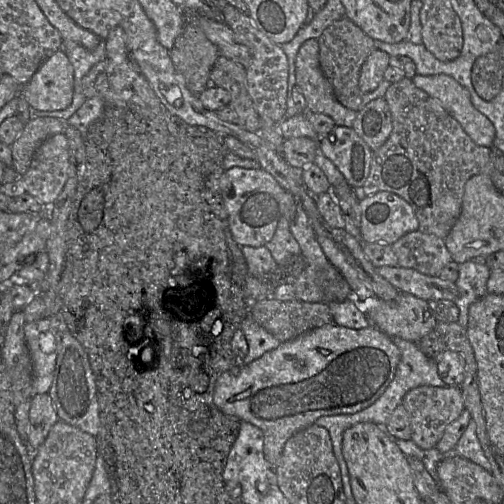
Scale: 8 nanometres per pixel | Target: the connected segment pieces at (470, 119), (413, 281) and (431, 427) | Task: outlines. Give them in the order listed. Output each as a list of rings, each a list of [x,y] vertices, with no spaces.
[[[416,74],[412,78],[412,81],[419,89],[425,91],[428,95],[437,100],[442,107],[459,122],[475,144],[490,148],[493,146],[496,134],[493,123],[474,107],[470,99],[469,91],[453,77],[446,74],[430,76]]]
[[[383,266],[377,273],[391,283],[400,293],[411,294],[427,302],[431,300],[455,301],[458,289],[455,283],[439,276],[429,276],[414,269]]]
[[[419,386],[404,396],[402,405],[410,417],[411,440],[422,449],[434,448],[446,427],[465,409],[461,389],[457,386]]]

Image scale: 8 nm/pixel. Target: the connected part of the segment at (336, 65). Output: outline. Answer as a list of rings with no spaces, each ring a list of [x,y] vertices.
[[[346,16],[329,25],[317,40],[320,66],[331,82],[337,100],[351,110],[360,111],[363,108],[362,98],[365,94],[359,88],[359,77],[365,60],[377,49],[375,40]]]

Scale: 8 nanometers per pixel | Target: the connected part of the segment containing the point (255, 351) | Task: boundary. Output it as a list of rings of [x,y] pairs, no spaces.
[[[250,314],[241,322],[240,328],[244,332],[249,346],[247,355],[243,360],[240,360],[242,365],[251,363],[281,344],[279,340],[260,326]]]

